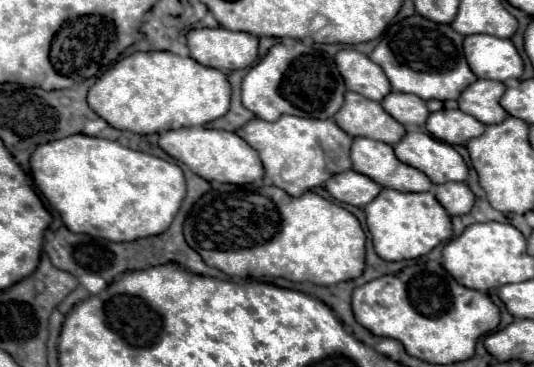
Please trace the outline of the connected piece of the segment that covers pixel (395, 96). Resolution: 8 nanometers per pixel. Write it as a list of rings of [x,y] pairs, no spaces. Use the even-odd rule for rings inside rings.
[[[392,91],[388,93],[388,97],[384,97],[382,107],[402,125],[418,125],[422,127],[430,115],[426,103],[410,93],[398,93]]]

